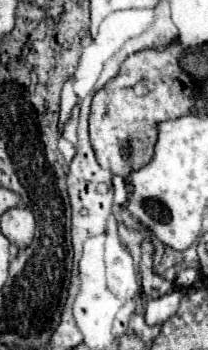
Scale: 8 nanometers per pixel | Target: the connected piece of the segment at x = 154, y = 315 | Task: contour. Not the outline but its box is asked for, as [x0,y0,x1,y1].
[145,291,181,325]

